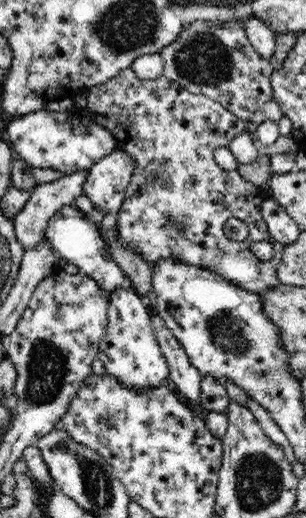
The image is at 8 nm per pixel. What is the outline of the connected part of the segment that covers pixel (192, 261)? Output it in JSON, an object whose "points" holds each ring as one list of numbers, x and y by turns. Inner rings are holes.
{"points":[[125,69,111,81,105,81,101,85,91,87,87,93,87,107,83,109,91,121,105,127,115,139,117,149,127,153,133,161,133,177,129,183,129,189,125,193,125,203,117,217,117,237,127,249,135,249,149,267,153,267,161,259,171,259,175,263,193,265,203,271,211,271,217,275,223,275,231,283,259,295,265,289,273,289,281,285,279,281,279,265,283,259,283,251,287,245,277,243,267,225,263,223,261,215,261,203,265,201,263,187,257,187,249,181,245,181,241,175,235,175,215,161,215,151,221,147,229,149,229,143,233,139,241,137,243,133,251,131,251,123,243,121,235,113,227,111,219,101,213,101,205,95,195,95,177,81,171,81,169,77,157,77,153,81,141,81,133,69],[229,217,239,217,249,223,251,237,243,243,231,241,223,235,223,223],[255,241,269,241,275,247,275,257,271,261,261,261,253,251,251,245]]}

